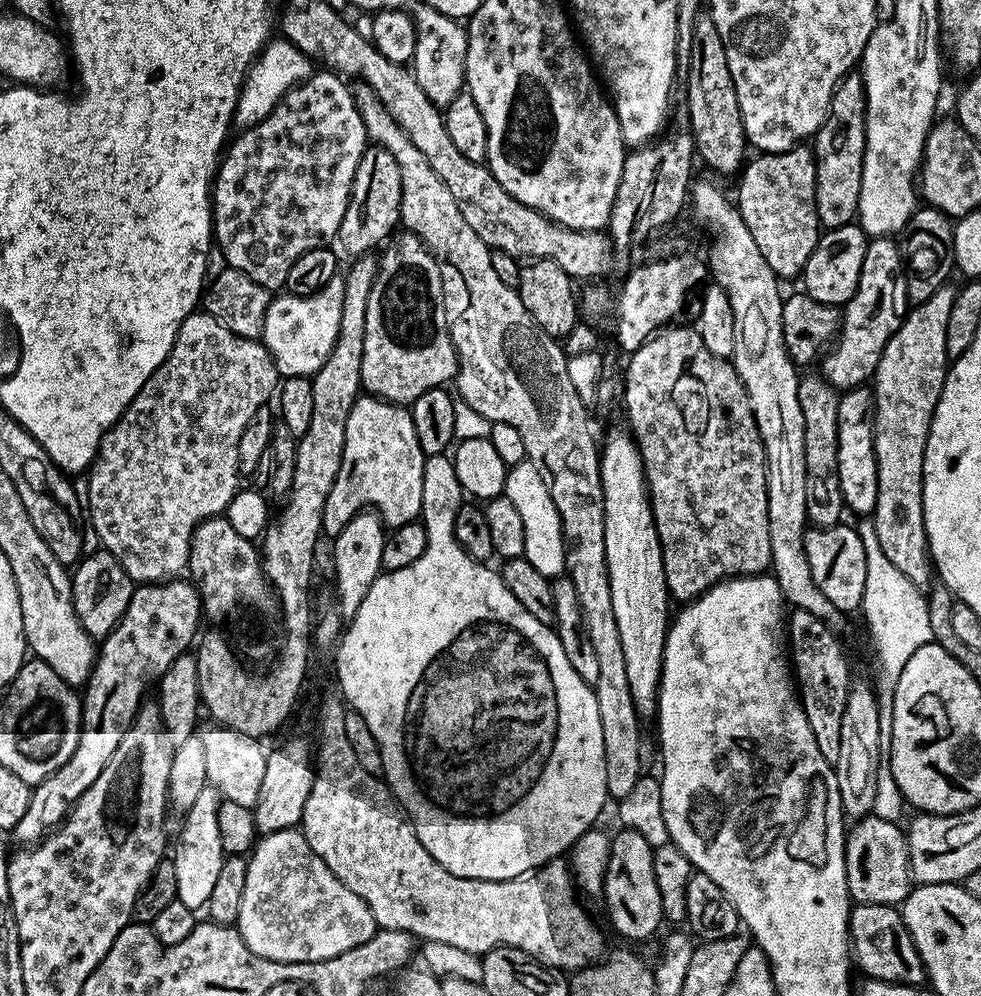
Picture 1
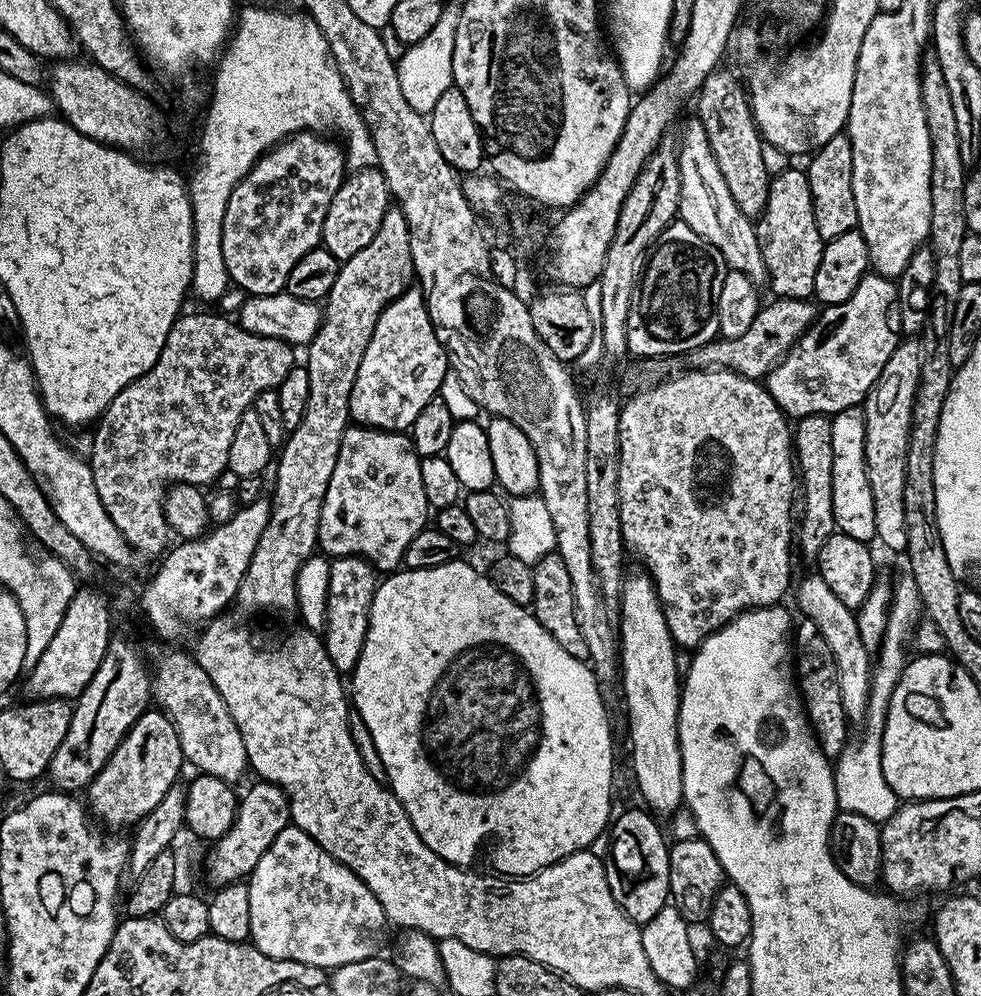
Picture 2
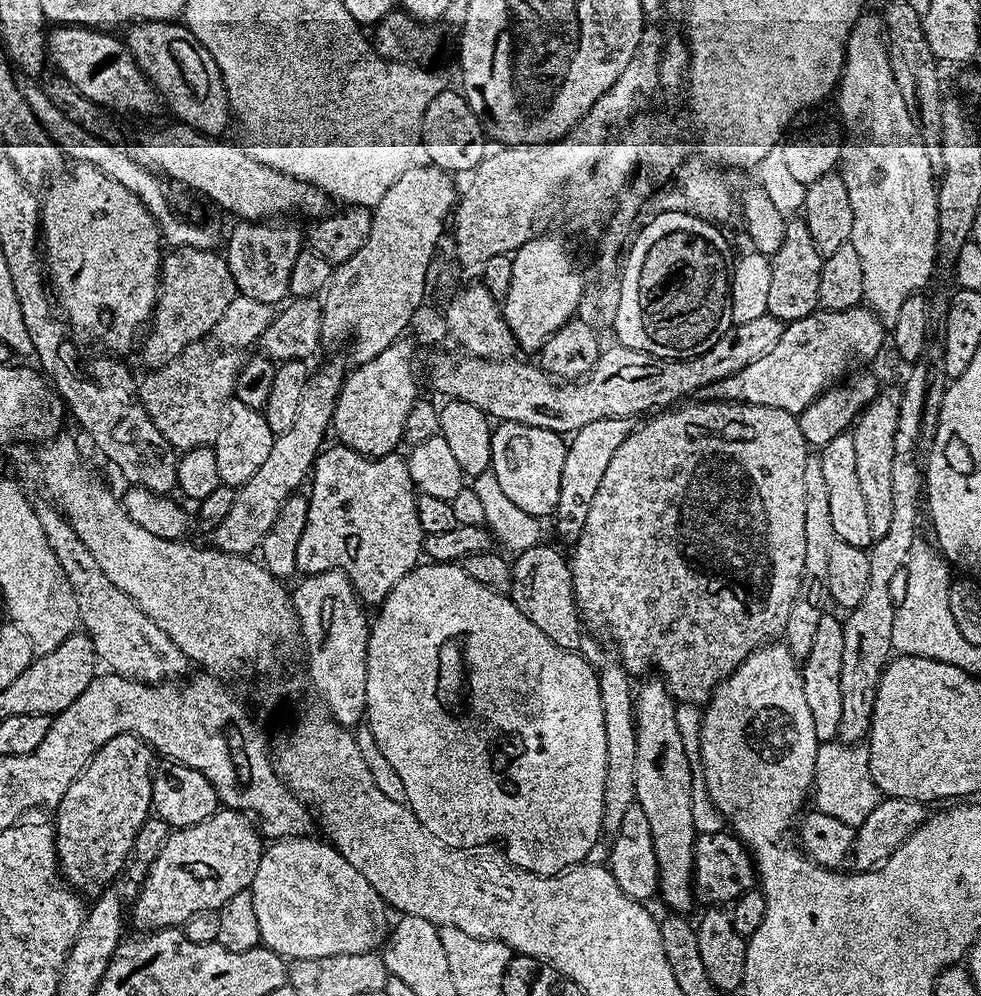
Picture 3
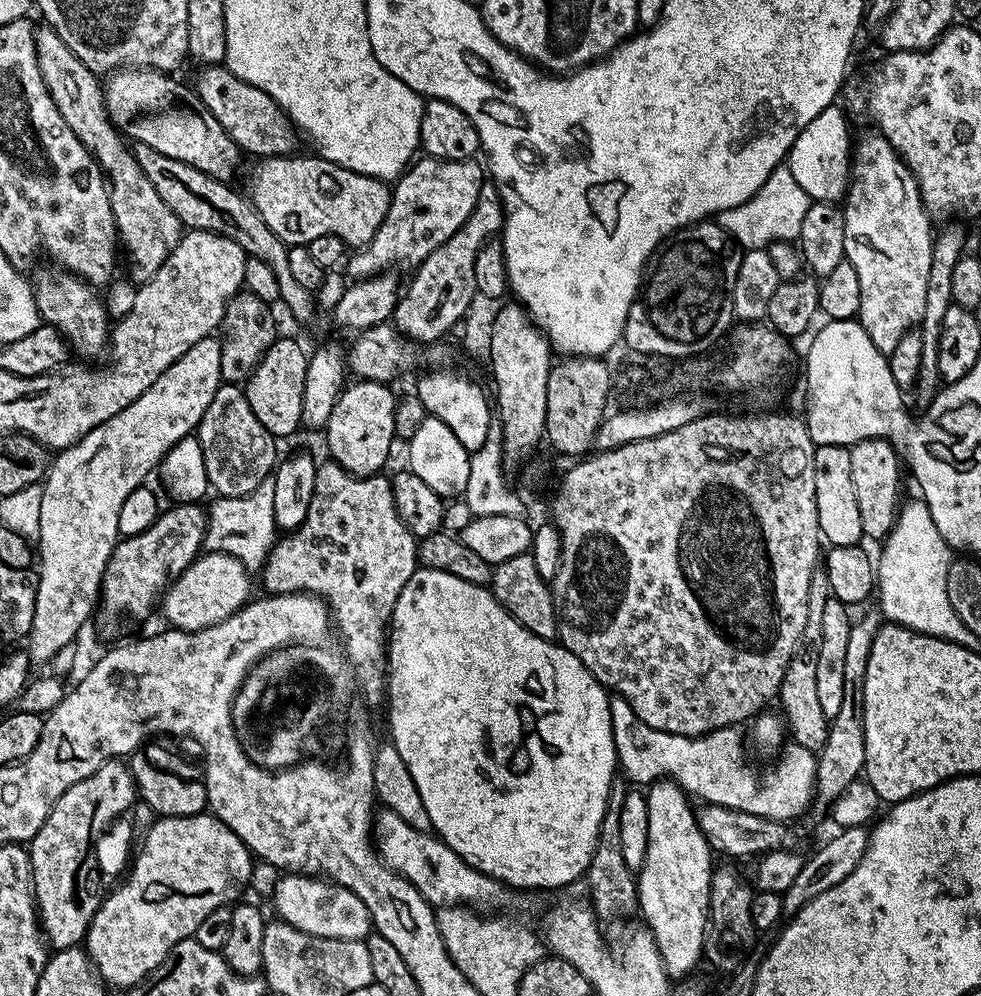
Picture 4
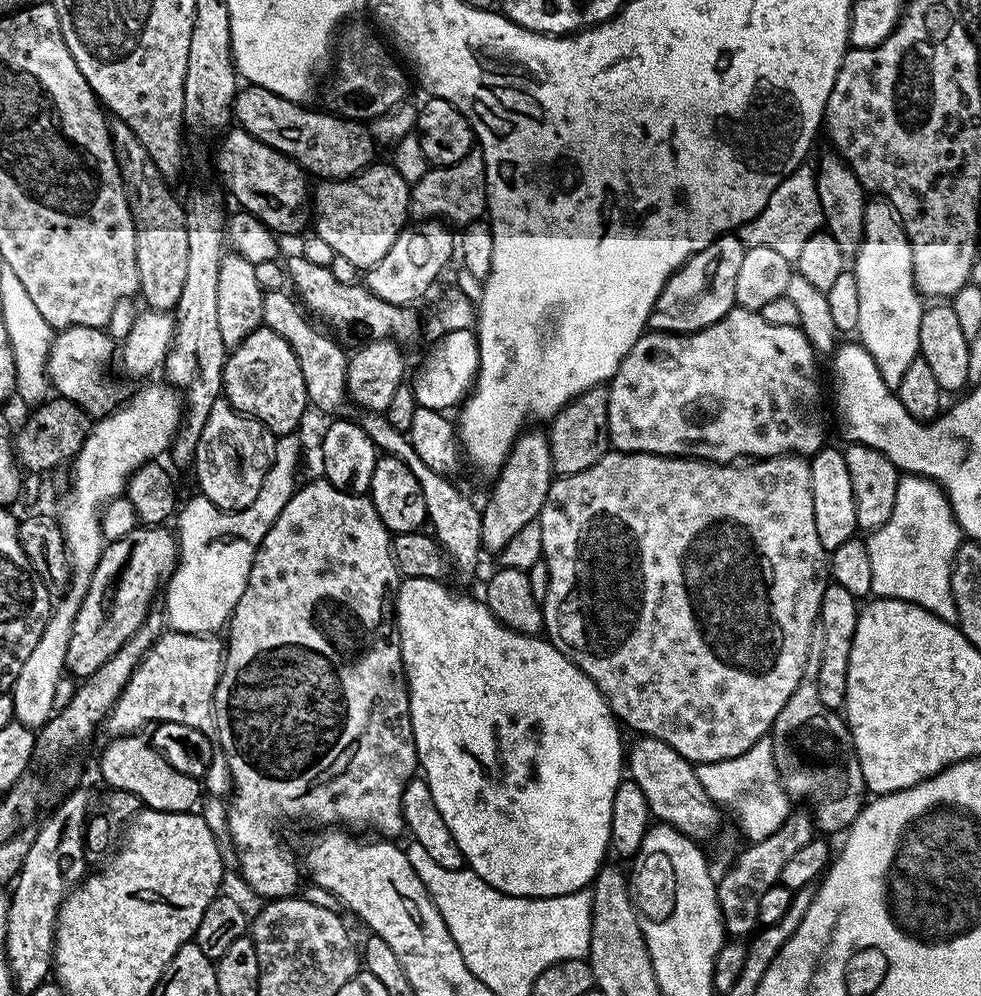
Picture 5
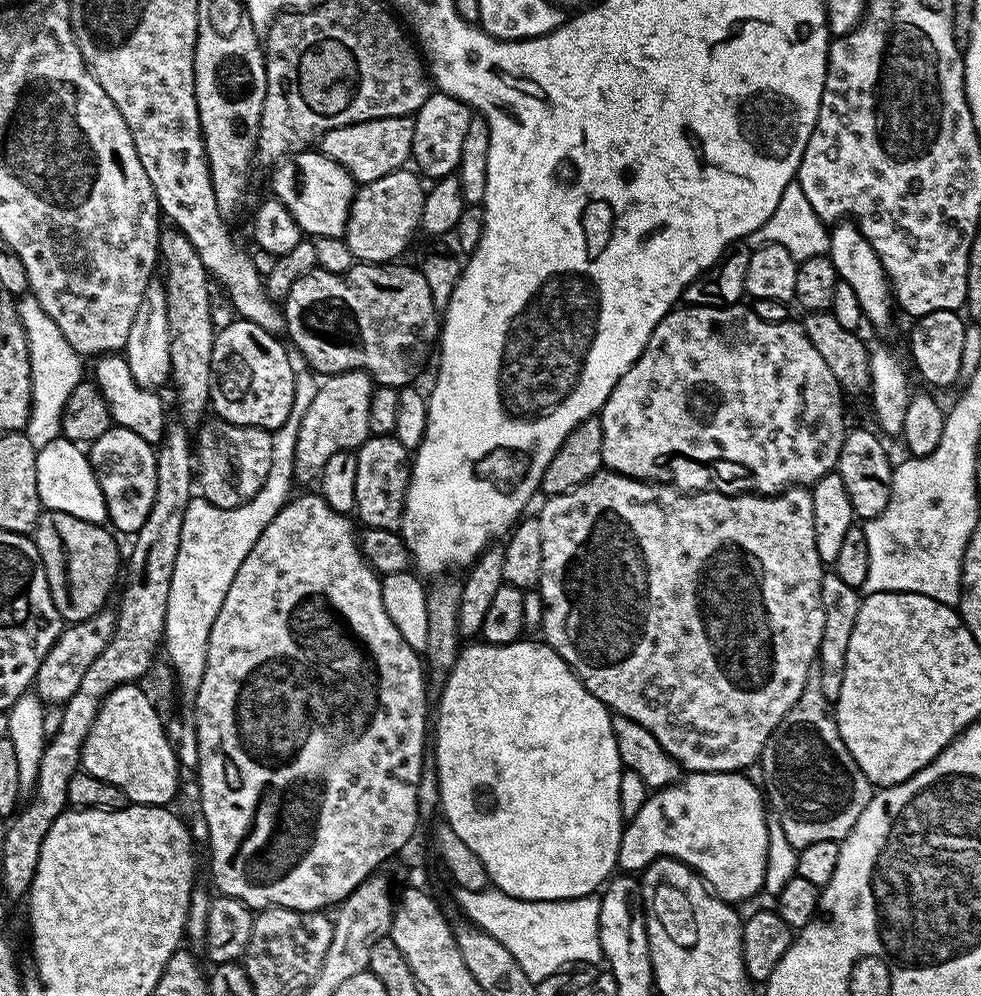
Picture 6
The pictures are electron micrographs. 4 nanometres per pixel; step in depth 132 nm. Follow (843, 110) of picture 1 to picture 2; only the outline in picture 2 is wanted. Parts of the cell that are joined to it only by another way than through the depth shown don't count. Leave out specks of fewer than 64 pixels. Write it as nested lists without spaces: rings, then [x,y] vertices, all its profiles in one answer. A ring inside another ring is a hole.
[[[847,131],[839,132],[834,138],[830,138],[830,142],[826,142],[826,146],[811,153],[808,162],[806,171],[818,234],[827,242],[838,238],[838,234],[857,231],[858,206],[854,206],[854,182],[852,181],[854,150],[850,146]]]

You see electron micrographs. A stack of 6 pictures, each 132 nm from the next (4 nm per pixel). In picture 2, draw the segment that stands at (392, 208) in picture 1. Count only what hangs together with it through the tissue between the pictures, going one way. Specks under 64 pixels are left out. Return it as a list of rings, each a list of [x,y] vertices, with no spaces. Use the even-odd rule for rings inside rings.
[[[379,167],[357,168],[345,179],[343,186],[334,194],[330,210],[326,210],[326,222],[322,222],[322,247],[330,250],[334,258],[341,262],[354,258],[362,246],[370,243],[370,238],[378,234],[382,218],[390,207],[388,183]]]

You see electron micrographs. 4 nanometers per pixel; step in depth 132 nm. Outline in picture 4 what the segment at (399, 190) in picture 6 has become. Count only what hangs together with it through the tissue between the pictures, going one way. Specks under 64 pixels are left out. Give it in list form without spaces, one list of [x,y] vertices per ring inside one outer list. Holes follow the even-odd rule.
[[[319,155],[300,156],[266,156],[255,161],[252,177],[248,180],[248,192],[252,205],[262,214],[262,222],[278,234],[283,244],[289,246],[307,246],[314,242],[314,238],[334,234],[342,238],[342,242],[352,250],[359,250],[367,246],[378,234],[378,226],[386,218],[386,210],[390,210],[392,188],[385,181],[358,174],[349,168],[338,166],[329,160],[321,160]]]

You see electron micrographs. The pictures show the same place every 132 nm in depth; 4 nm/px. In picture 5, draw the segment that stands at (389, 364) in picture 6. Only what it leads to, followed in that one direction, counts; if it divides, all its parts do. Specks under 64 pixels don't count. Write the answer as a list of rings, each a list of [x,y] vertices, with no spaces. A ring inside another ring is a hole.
[[[302,254],[289,258],[288,264],[286,263],[286,276],[291,283],[292,280],[296,283],[295,295],[299,303],[317,321],[325,320],[326,323],[333,324],[341,332],[339,333],[341,337],[357,336],[360,342],[391,338],[407,346],[420,336],[420,316],[415,312],[417,310],[415,307],[382,302],[377,296],[371,296],[360,282],[355,284],[338,282],[331,267],[318,266],[318,262],[310,262]]]

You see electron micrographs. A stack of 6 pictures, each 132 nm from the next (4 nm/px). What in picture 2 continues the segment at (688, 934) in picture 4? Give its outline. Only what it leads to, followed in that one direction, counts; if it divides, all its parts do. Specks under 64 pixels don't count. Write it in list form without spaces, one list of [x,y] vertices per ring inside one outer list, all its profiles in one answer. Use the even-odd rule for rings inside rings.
[[[629,575],[625,579],[618,615],[618,676],[622,684],[624,680],[624,704],[628,707],[632,772],[636,775],[640,796],[645,800],[643,803],[653,813],[672,814],[684,804],[682,750],[678,738],[682,677],[677,672],[678,645],[672,641],[651,576]]]

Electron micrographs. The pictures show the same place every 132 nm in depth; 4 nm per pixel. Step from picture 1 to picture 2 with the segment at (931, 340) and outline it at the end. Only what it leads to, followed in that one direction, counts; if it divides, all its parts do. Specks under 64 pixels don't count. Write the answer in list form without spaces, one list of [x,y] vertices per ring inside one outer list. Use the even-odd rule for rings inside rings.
[[[912,338],[901,339],[862,405],[866,418],[866,474],[870,478],[870,494],[874,494],[876,540],[898,554],[903,553],[906,546],[906,510],[902,497],[906,486],[906,450],[919,377],[920,344]]]

